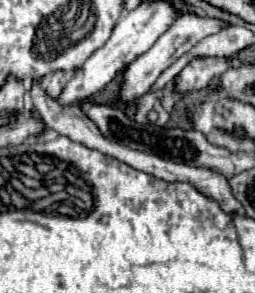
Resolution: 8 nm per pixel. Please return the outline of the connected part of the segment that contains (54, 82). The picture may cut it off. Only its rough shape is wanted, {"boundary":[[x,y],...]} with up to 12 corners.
{"boundary":[[57,71],[43,83],[45,93],[57,99],[67,83],[67,73]]}

